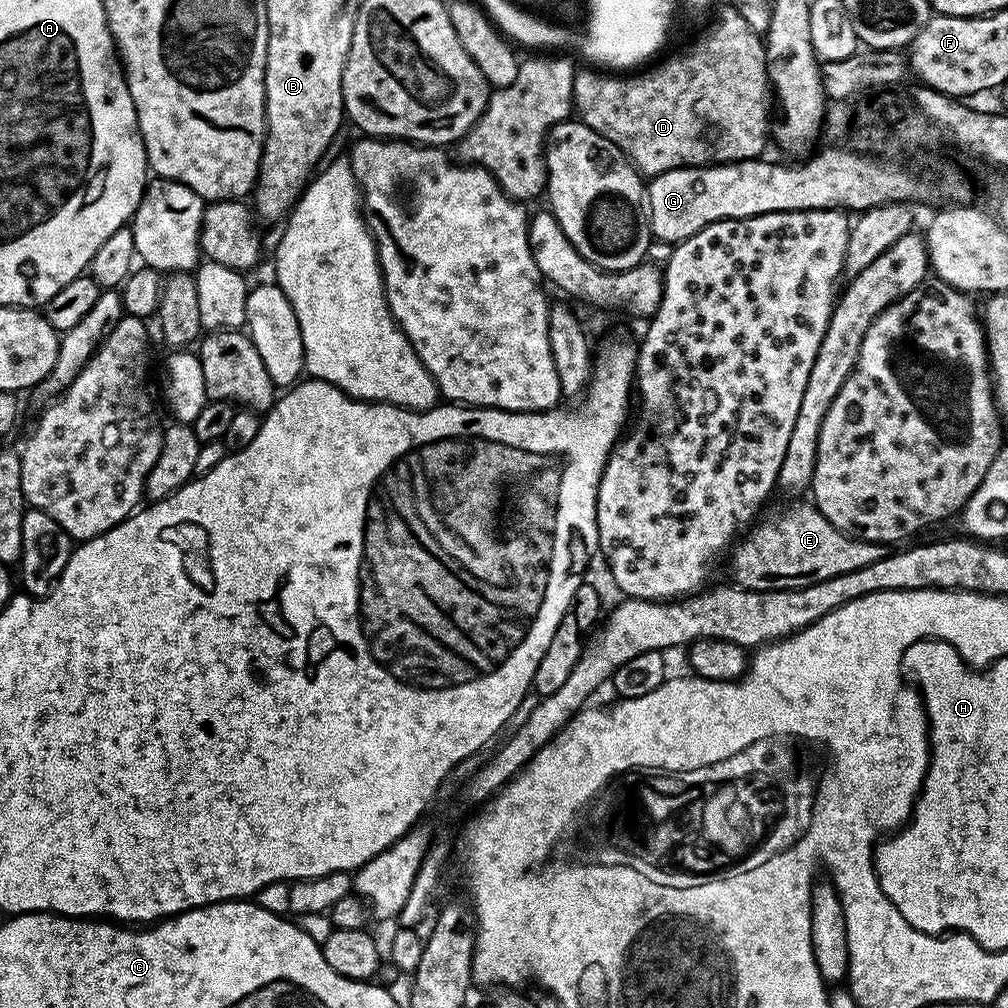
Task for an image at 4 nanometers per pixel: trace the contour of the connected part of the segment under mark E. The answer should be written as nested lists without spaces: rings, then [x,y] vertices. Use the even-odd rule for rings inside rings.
[[[792,502],[792,505],[777,520],[762,521],[763,519],[761,519],[735,545],[736,557],[733,558],[732,564],[736,569],[733,570],[732,576],[736,579],[733,581],[739,587],[749,588],[755,592],[769,592],[783,588],[805,588],[807,584],[822,582],[826,578],[834,578],[838,574],[850,574],[850,570],[862,570],[862,566],[870,566],[870,562],[878,562],[878,558],[885,556],[885,545],[845,536],[817,510],[815,503],[796,503],[800,502]]]

